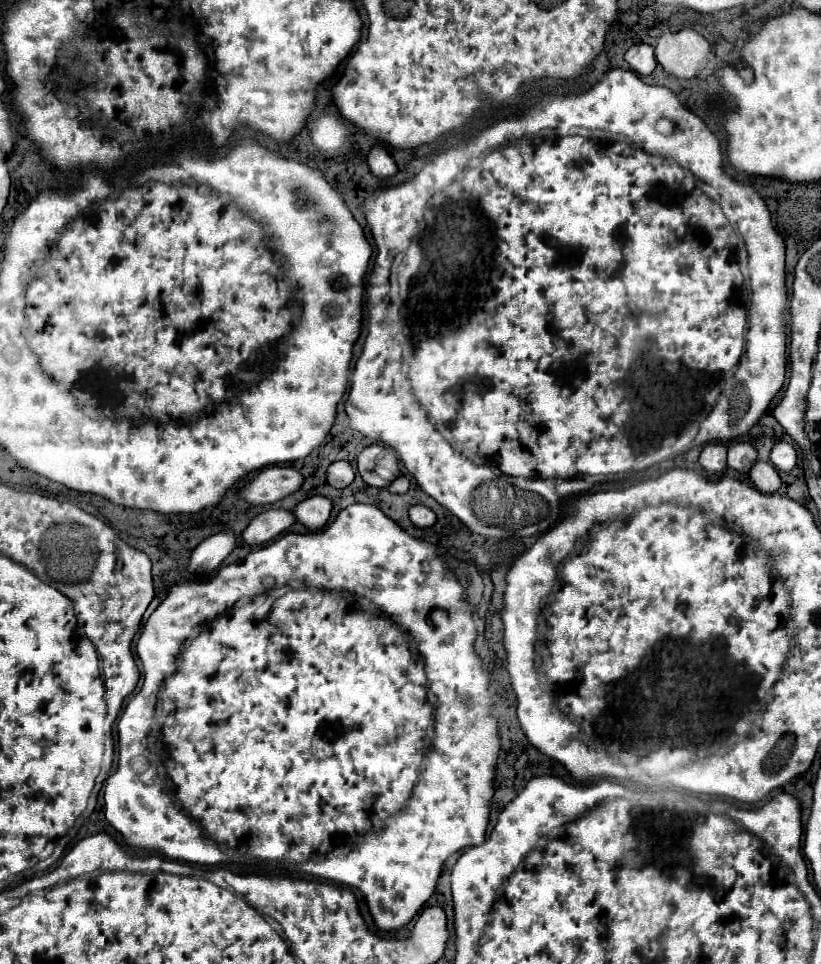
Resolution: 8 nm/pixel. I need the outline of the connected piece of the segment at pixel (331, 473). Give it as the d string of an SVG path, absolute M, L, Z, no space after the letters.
M339 460L339 462L333 462L327 470L327 478L329 478L329 484L333 488L347 488L353 478L355 478L355 472L351 468L351 464L347 460Z

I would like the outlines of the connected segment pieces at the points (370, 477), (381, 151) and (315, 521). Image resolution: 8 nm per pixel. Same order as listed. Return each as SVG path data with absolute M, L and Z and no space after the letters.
M373 444L359 454L357 470L369 486L387 488L399 476L399 460L393 448L385 444Z
M373 146L373 150L369 152L367 160L369 160L371 172L373 172L377 178L381 178L381 180L383 180L383 178L391 178L391 176L395 176L395 172L397 172L397 166L395 166L393 158L389 156L389 152L387 152L383 146Z
M311 496L297 504L293 514L307 528L323 528L331 514L331 502L325 496Z

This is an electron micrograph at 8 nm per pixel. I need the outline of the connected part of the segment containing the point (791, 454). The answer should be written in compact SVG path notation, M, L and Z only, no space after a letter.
M777 442L771 450L771 464L777 468L777 470L791 470L797 462L797 454L795 454L795 448L787 442Z

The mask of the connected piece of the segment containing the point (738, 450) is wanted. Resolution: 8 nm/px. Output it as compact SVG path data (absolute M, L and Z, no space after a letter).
M731 442L727 448L727 464L733 470L747 472L757 460L757 452L749 442Z

